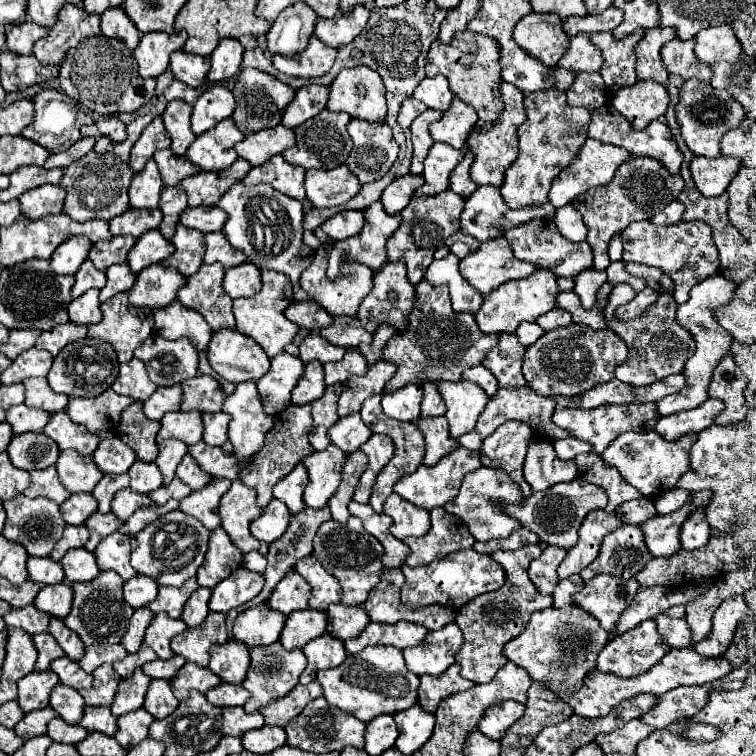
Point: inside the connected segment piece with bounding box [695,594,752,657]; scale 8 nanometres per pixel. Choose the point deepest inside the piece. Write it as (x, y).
(731, 611)

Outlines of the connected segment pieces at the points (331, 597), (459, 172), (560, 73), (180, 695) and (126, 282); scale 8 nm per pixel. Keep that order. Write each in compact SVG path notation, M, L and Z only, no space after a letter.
M314 554L298 560L296 570L304 576L304 580L312 588L312 596L308 600L310 608L328 610L330 604L340 602L340 584L338 584L338 580L322 568L322 564L316 560Z
M466 148L464 160L454 168L454 172L452 172L452 176L450 176L450 190L456 192L456 194L462 196L462 198L470 196L470 194L478 188L478 186L472 182L472 178L470 178L470 166L472 166L472 162L474 162L474 152L472 152L470 148Z
M558 66L552 68L552 74L554 74L554 78L556 78L554 88L558 88L558 90L562 90L562 92L566 92L566 90L572 86L574 78L576 78L576 72L568 72L568 70L558 68Z
M186 662L184 668L180 668L180 672L176 674L176 678L170 680L172 684L172 692L178 700L188 698L190 690L198 690L198 692L206 692L208 688L218 686L222 680L210 672L210 668L200 668L192 662Z
M114 264L112 268L106 270L106 276L108 276L108 282L100 290L100 302L106 302L118 292L128 292L136 280L136 274L132 274L128 264Z

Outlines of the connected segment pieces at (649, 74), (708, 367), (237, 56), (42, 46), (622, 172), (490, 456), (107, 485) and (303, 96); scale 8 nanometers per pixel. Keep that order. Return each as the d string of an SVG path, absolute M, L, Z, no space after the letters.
M650 28L644 32L644 38L636 44L636 74L640 80L654 80L658 84L668 82L668 70L662 64L660 48L676 38L674 28Z
M720 274L696 284L690 292L690 300L682 306L678 306L678 322L682 322L684 328L688 328L696 340L696 352L694 356L690 356L684 364L682 374L686 376L686 388L682 388L676 394L670 394L666 398L662 398L660 402L656 402L660 416L668 416L668 414L676 414L682 410L692 410L696 406L700 406L704 400L708 400L708 384L712 378L714 368L718 366L718 362L728 354L728 348L732 344L732 336L728 332L724 332L724 328L720 328L720 324L716 324L712 310L726 304L728 300L732 300L734 296L734 288L736 284Z
M224 38L216 46L216 50L210 56L210 70L206 78L210 82L222 82L226 78L232 78L240 70L240 62L244 56L244 46L234 38Z
M64 4L58 22L50 28L46 38L40 38L32 46L32 54L42 64L60 66L66 52L84 38L100 34L100 16L88 14L74 4Z
M630 156L628 160L624 160L624 164L620 164L612 182L576 197L572 204L584 216L584 224L588 228L586 240L594 250L592 268L606 270L610 264L608 252L606 252L610 238L616 234L622 234L632 222L650 220L656 212L664 210L672 200L676 200L682 188L684 188L682 176L670 174L668 168L660 164L660 160L654 160L648 156Z
M508 422L488 436L480 448L482 466L504 470L520 486L524 496L532 494L532 488L522 476L522 464L530 440L532 428L526 422Z
M106 474L94 488L92 496L98 500L98 512L106 514L110 512L110 502L112 502L112 496L122 490L122 488L128 488L128 474Z
M304 86L296 92L296 98L286 106L284 114L282 114L282 124L286 128L296 128L300 124L304 124L306 120L314 118L318 112L322 112L326 108L328 102L328 88L326 86Z

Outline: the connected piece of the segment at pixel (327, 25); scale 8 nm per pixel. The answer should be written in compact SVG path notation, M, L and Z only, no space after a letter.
M356 6L352 10L352 16L336 16L330 20L320 18L316 22L316 30L314 34L328 46L332 48L342 48L346 44L350 44L366 26L370 12L364 6Z

